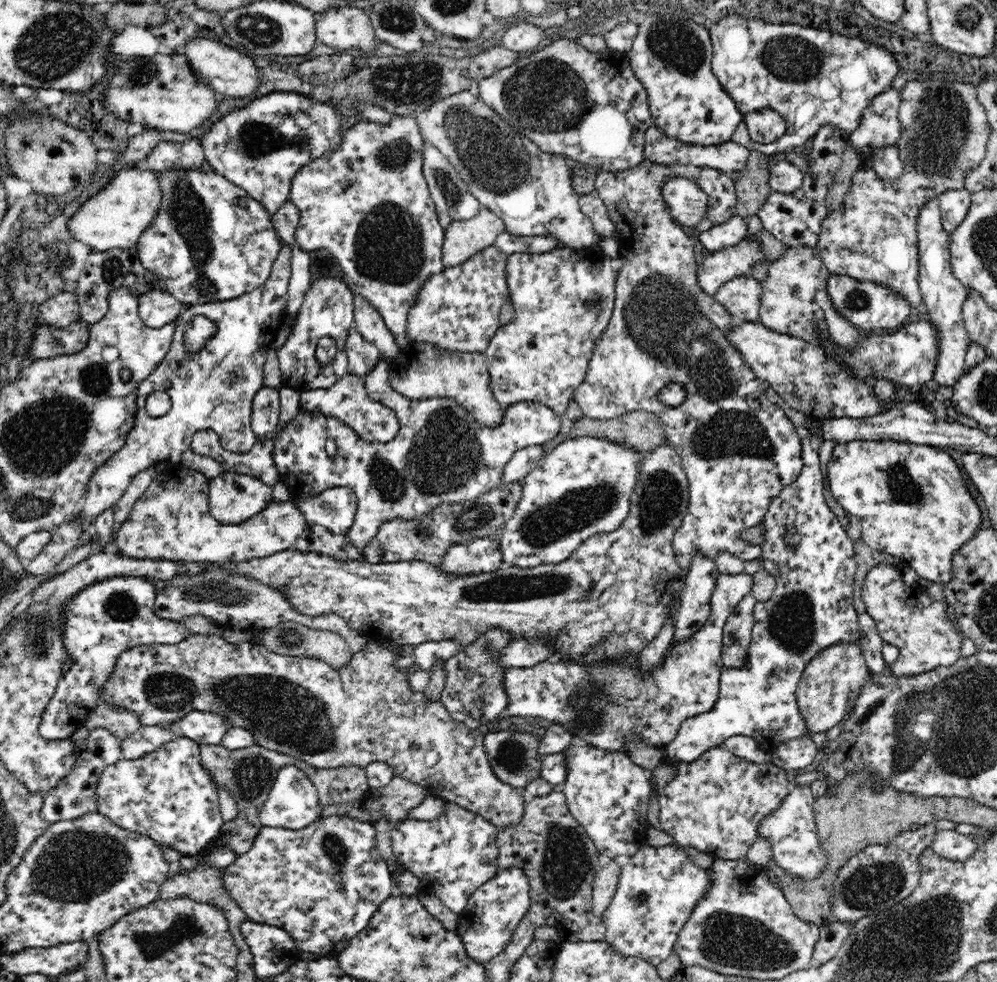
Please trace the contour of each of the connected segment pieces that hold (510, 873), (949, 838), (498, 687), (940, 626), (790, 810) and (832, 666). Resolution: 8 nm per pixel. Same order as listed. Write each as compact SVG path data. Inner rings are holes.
M520 868L502 869L494 878L481 884L472 894L467 907L459 914L456 928L465 951L472 960L486 964L510 944L518 923L530 908L529 878Z
M940 830L930 848L936 852L936 855L947 860L964 862L970 859L972 854L976 854L978 846L980 845L971 840L969 836L960 834L956 830Z
M486 630L480 633L475 641L444 661L446 684L439 700L444 703L454 720L464 723L468 728L479 729L484 724L497 720L508 708L508 695L502 683L507 668L498 663L498 654L511 641L512 635L506 630Z
M876 564L867 572L864 584L861 587L861 596L866 610L875 620L878 634L885 643L898 647L898 658L888 667L888 671L896 677L919 675L938 667L952 666L961 657L961 644L963 635L957 632L947 617L946 602L938 601L929 597L925 588L918 583L908 586L902 580L901 567L889 564Z
M809 785L793 786L778 809L761 820L759 827L759 838L768 839L772 844L772 862L778 864L784 872L810 880L822 873L828 864L828 858L824 855L818 841L814 801Z
M834 644L806 664L795 695L810 736L818 732L832 734L835 725L846 714L848 693L861 689L869 673L864 653L856 644Z

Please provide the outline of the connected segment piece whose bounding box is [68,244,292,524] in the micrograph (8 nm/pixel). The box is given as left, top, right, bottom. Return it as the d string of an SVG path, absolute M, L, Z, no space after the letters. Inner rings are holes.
M284 244L279 252L278 258L274 260L270 270L270 278L261 287L255 288L239 297L230 300L210 301L208 304L197 304L187 306L177 318L172 344L162 363L146 378L136 389L136 416L134 426L127 434L124 446L115 452L108 461L94 469L93 475L88 483L86 496L79 504L77 512L70 515L68 519L82 520L91 523L95 516L104 512L107 508L115 506L116 502L123 496L130 482L138 472L148 468L150 465L160 464L167 461L171 466L180 464L181 454L189 448L195 432L210 429L214 431L222 447L232 453L248 452L256 444L258 436L252 429L252 407L253 398L264 388L263 367L267 359L267 352L272 344L279 328L284 322L286 302L288 300L287 288L290 278L290 258L292 248ZM196 315L205 316L212 320L215 326L214 336L208 338L208 344L198 353L190 353L185 346L186 325L194 320ZM156 391L164 391L170 395L171 409L165 416L151 418L145 412L144 404L146 397Z

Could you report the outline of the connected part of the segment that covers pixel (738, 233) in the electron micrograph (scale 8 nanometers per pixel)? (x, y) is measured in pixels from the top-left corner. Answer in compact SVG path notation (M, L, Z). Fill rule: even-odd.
M735 215L724 223L712 228L702 227L699 230L699 240L704 248L710 252L723 250L745 240L748 234L748 223L739 215Z

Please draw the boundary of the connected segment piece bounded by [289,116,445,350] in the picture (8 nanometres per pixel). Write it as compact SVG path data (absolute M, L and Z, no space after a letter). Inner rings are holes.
M410 116L394 117L385 125L364 118L348 123L338 148L305 164L292 180L289 192L289 202L300 209L296 244L308 253L324 248L336 257L345 277L356 284L354 292L359 292L378 310L402 350L410 344L407 318L420 287L429 276L445 269L442 264L445 228L438 220L438 210L422 170L426 137Z

